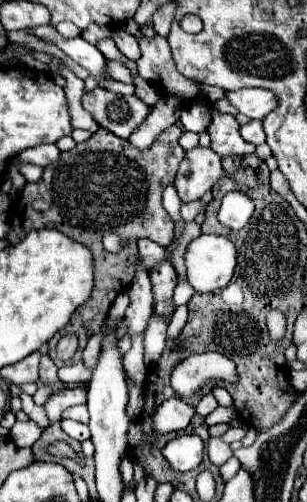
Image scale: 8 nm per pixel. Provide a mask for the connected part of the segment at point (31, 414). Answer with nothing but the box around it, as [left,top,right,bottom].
[20,391,49,430]

